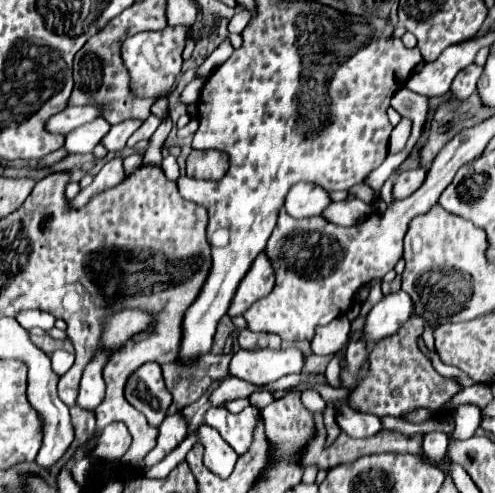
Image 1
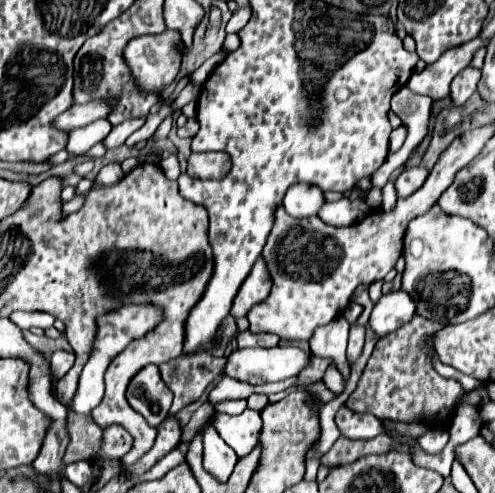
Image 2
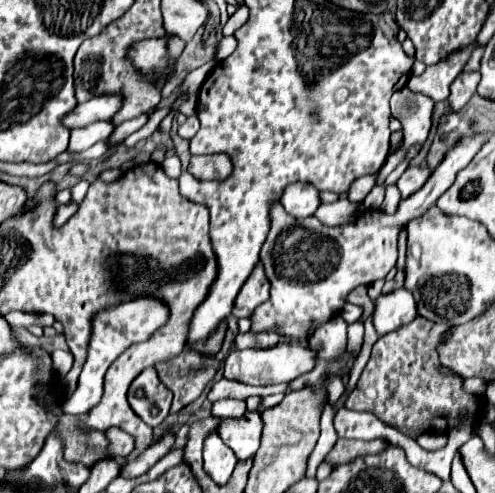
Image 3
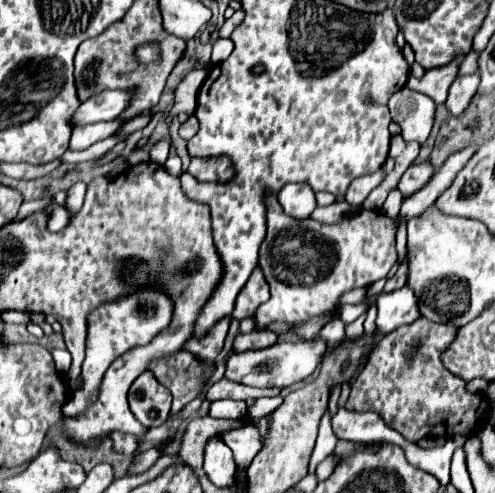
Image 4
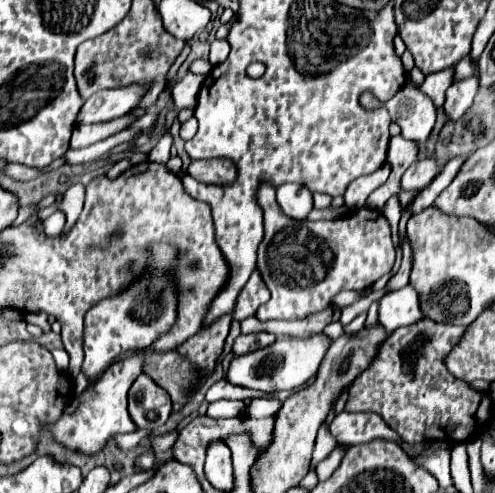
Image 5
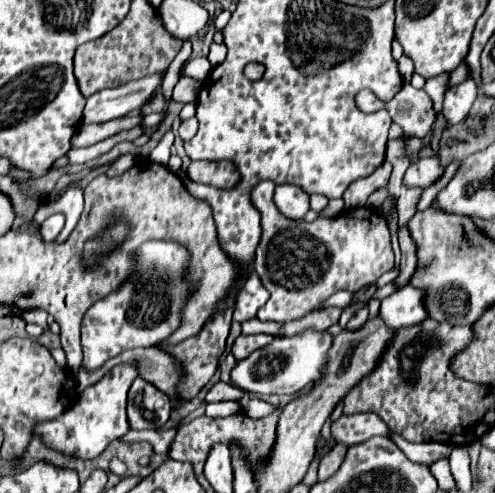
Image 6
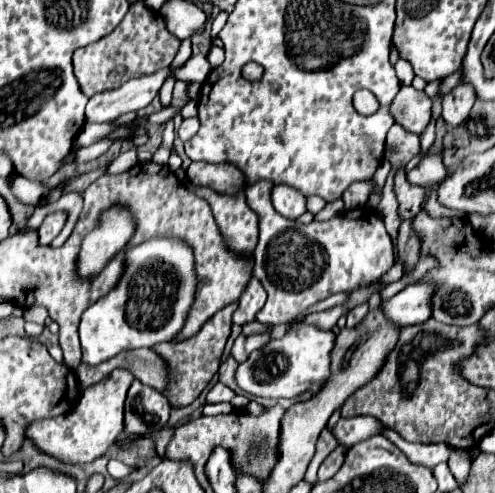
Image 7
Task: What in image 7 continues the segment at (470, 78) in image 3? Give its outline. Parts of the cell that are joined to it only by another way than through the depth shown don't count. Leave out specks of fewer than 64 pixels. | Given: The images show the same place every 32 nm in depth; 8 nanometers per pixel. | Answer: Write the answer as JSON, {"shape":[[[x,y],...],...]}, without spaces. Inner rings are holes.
{"shape":[[[458,84],[442,100],[442,120],[448,126],[458,126],[468,118],[468,112],[476,100],[474,88],[470,84]]]}

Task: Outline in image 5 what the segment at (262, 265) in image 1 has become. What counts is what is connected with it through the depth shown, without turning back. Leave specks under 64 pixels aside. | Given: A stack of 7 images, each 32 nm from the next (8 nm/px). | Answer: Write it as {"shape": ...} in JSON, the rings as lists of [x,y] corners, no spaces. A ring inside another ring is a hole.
{"shape":[[[254,270],[252,276],[250,276],[250,280],[248,280],[248,284],[240,290],[240,296],[238,296],[236,306],[234,306],[234,312],[232,312],[234,320],[242,322],[242,320],[254,316],[256,310],[264,302],[268,302],[268,298],[270,298],[270,292],[266,290],[266,286],[264,286],[258,270]]]}

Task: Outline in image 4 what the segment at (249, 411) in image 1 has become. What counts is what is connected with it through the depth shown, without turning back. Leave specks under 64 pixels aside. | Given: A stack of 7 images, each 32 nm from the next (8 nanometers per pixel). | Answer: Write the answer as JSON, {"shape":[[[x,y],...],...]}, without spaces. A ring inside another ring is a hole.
{"shape":[[[244,422],[244,428],[224,432],[222,440],[234,452],[236,472],[244,472],[246,474],[248,464],[252,464],[256,452],[260,452],[260,440],[258,440],[256,426],[250,424],[250,422]]]}

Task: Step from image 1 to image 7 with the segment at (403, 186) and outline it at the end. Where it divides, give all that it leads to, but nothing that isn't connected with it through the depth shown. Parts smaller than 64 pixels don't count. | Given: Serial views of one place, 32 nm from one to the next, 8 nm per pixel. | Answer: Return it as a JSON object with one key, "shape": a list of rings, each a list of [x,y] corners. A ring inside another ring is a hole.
{"shape":[[[428,154],[426,158],[420,160],[420,164],[416,168],[412,168],[408,172],[408,182],[418,184],[418,186],[426,186],[430,182],[442,182],[446,178],[446,174],[448,174],[448,170],[442,164],[442,156]]]}

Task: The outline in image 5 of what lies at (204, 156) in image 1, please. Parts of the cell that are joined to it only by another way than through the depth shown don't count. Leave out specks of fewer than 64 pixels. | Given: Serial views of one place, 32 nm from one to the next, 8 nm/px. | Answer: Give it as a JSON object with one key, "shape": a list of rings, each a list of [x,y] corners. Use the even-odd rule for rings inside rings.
{"shape":[[[194,160],[188,174],[204,184],[228,186],[236,180],[236,166],[230,160]]]}

